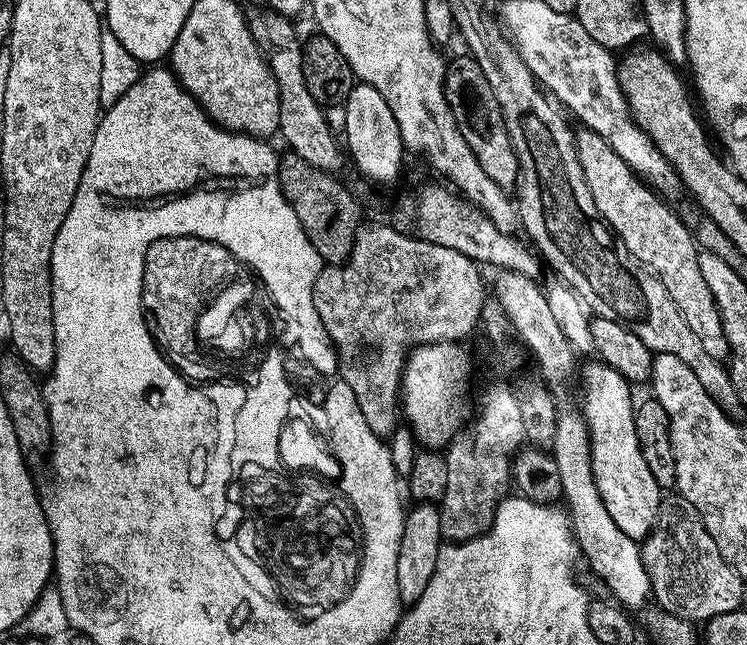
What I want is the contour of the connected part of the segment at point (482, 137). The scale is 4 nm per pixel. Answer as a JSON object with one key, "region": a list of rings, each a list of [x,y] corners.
{"region":[[[463,54],[456,61],[447,65],[444,73],[444,93],[450,106],[450,114],[454,114],[454,122],[458,122],[458,130],[462,130],[462,138],[466,138],[466,146],[474,150],[478,158],[478,166],[498,182],[498,186],[511,189],[520,179],[520,163],[512,145],[510,134],[506,130],[506,122],[502,118],[502,110],[498,106],[498,98],[494,98],[494,90],[490,82],[486,82],[486,74],[482,74],[482,66],[471,54]]]}

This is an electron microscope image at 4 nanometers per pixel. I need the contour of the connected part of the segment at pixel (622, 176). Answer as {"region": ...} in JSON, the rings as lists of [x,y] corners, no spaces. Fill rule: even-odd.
{"region":[[[581,127],[575,133],[576,153],[586,174],[586,186],[590,186],[590,198],[594,198],[594,212],[609,228],[612,229],[617,241],[624,245],[624,249],[631,254],[643,267],[647,268],[652,275],[657,276],[666,286],[666,294],[678,306],[682,318],[686,318],[686,326],[698,334],[698,342],[706,346],[706,354],[710,358],[723,361],[728,355],[728,343],[726,334],[722,330],[722,318],[718,314],[718,306],[714,302],[714,294],[710,294],[710,286],[706,286],[706,278],[702,278],[702,270],[698,270],[698,258],[700,252],[694,239],[693,233],[659,200],[661,197],[641,177],[632,171],[618,154],[614,154],[612,147],[605,140],[598,138],[591,130]]]}

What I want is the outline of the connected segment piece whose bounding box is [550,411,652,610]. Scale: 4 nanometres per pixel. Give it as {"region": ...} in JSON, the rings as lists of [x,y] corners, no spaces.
{"region":[[[561,411],[557,415],[550,454],[562,478],[563,499],[568,500],[566,516],[576,538],[579,555],[588,559],[589,566],[600,575],[601,582],[613,592],[611,595],[625,609],[643,609],[644,599],[647,601],[651,597],[652,587],[646,574],[646,566],[640,557],[640,544],[626,538],[626,534],[618,530],[618,525],[615,524],[614,518],[610,518],[610,513],[602,502],[602,494],[598,494],[592,469],[592,443],[588,437],[588,424],[579,411]]]}

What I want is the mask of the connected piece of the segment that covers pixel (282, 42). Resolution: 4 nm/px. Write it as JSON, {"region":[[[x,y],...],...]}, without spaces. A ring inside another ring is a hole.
{"region":[[[261,11],[261,16],[252,16],[250,27],[252,37],[260,52],[266,58],[274,78],[278,82],[278,102],[280,103],[279,135],[289,144],[291,151],[298,158],[310,162],[310,166],[318,166],[318,170],[329,174],[339,173],[339,168],[346,164],[342,154],[342,144],[334,133],[333,125],[328,123],[325,109],[310,94],[306,86],[304,73],[304,46],[302,36],[296,33],[296,28],[287,17],[279,16],[275,12]]]}

